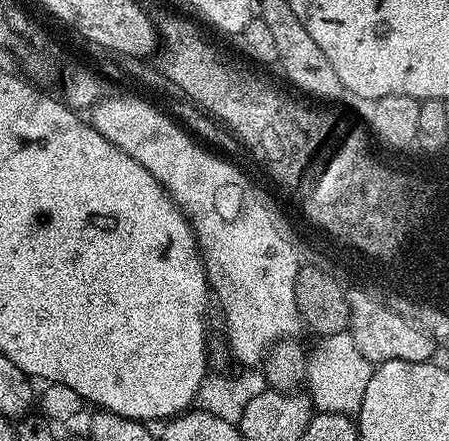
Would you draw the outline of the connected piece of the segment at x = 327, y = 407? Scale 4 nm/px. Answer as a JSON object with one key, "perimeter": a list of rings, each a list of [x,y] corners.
{"perimeter":[[[348,333],[327,335],[322,346],[310,350],[306,360],[305,389],[317,411],[355,415],[360,409],[364,392],[373,374],[373,363],[355,348],[355,341]]]}

